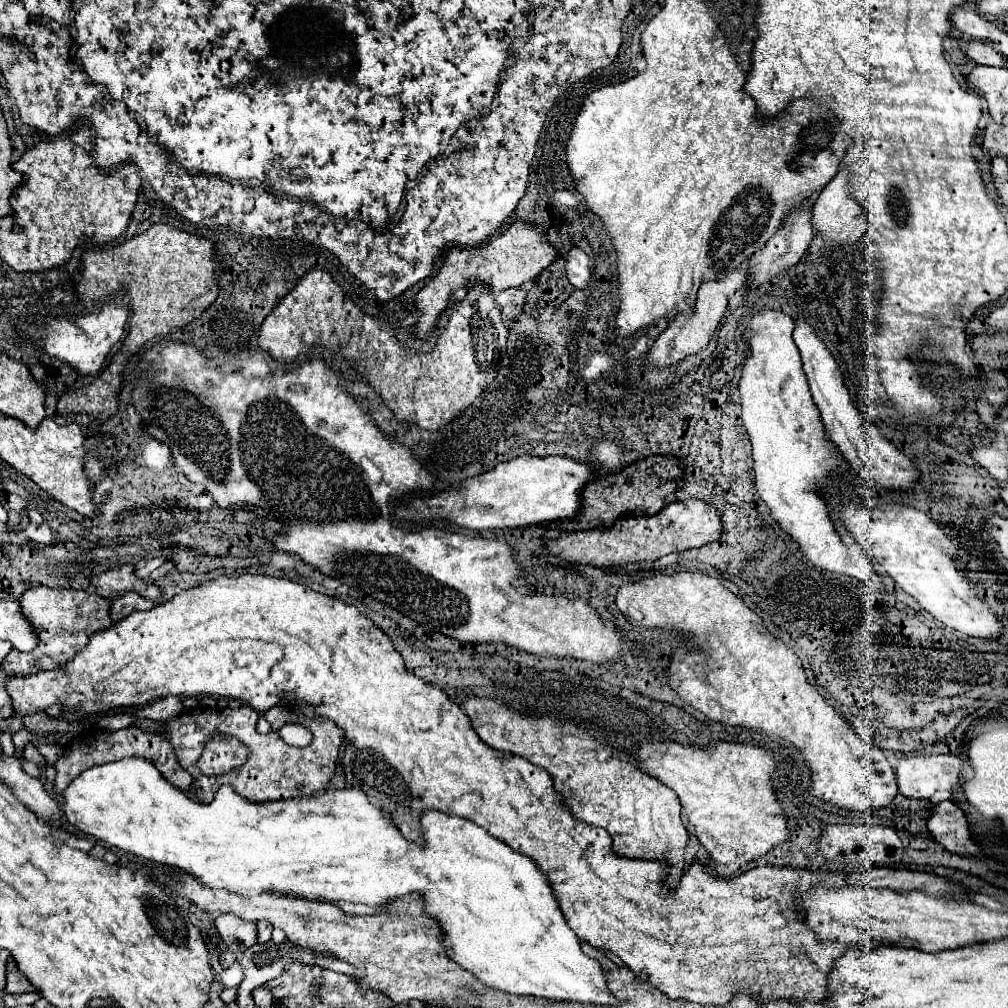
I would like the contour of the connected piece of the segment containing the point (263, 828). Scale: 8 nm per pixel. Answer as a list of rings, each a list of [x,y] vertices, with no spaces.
[[[128,757],[80,773],[64,793],[64,813],[68,823],[84,835],[92,835],[146,861],[178,867],[196,877],[202,887],[226,889],[240,897],[276,891],[308,901],[348,901],[378,907],[390,897],[416,891],[422,895],[424,913],[432,915],[444,931],[442,945],[448,959],[470,971],[486,987],[512,995],[618,1005],[606,987],[606,975],[600,963],[582,953],[578,937],[562,917],[548,877],[530,857],[516,853],[470,819],[434,809],[422,811],[424,847],[420,847],[404,839],[388,817],[388,811],[368,801],[366,793],[354,787],[326,789],[298,799],[254,803],[238,795],[232,785],[222,785],[214,801],[206,805],[172,787],[152,763],[140,757]]]

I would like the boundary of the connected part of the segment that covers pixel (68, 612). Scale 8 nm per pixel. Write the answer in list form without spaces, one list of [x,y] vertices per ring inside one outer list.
[[[32,587],[20,595],[22,615],[32,623],[32,629],[38,637],[38,647],[32,653],[12,653],[4,659],[2,669],[10,675],[34,675],[40,671],[38,659],[42,655],[52,657],[58,665],[74,659],[78,651],[88,645],[88,639],[96,631],[104,631],[112,625],[110,603],[104,597],[98,597],[88,591],[76,589],[50,589],[50,587]]]

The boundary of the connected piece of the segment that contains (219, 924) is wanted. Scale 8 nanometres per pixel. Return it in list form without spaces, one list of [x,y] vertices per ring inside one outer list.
[[[226,913],[226,915],[218,915],[214,923],[222,941],[234,953],[244,953],[248,947],[256,943],[256,923],[252,921],[244,921],[236,915]]]

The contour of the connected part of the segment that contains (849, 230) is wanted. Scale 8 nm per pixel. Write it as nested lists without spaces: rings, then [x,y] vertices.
[[[842,165],[840,173],[824,187],[812,207],[812,227],[816,229],[816,237],[822,237],[828,247],[838,245],[854,245],[868,229],[868,217],[860,203],[848,195],[848,169]]]

